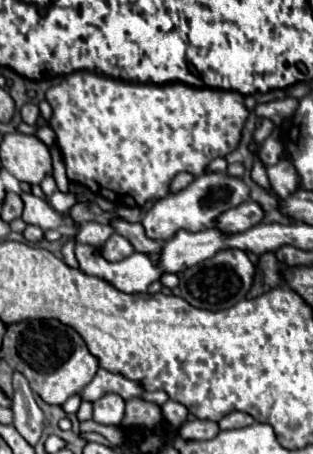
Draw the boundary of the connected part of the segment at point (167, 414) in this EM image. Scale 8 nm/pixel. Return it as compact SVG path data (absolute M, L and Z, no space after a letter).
M170 399L160 407L160 413L162 413L162 419L174 427L180 427L188 417L188 409L182 403L170 401Z

